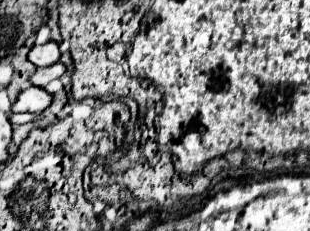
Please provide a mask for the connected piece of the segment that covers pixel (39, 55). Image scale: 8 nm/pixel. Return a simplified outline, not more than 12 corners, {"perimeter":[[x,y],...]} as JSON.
{"perimeter":[[56,41],[34,45],[28,61],[36,67],[48,67],[60,59]]}

